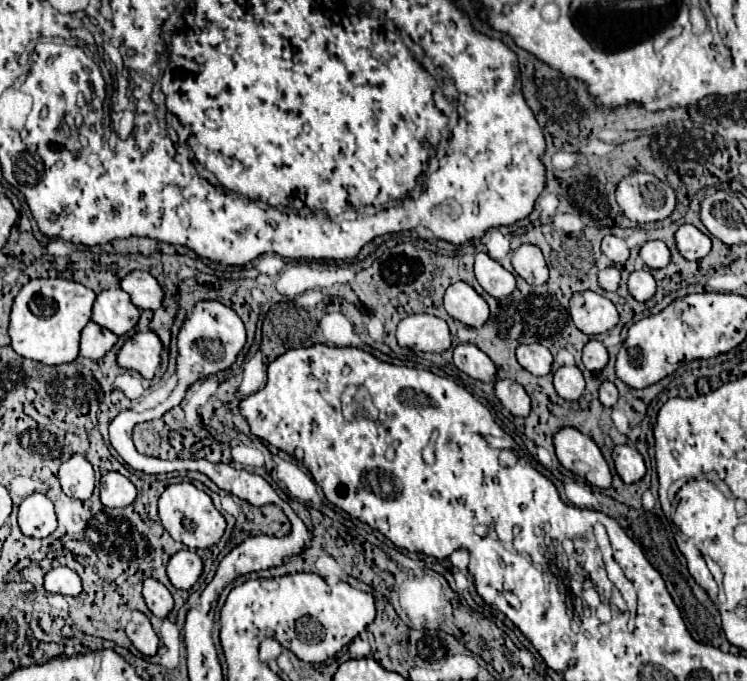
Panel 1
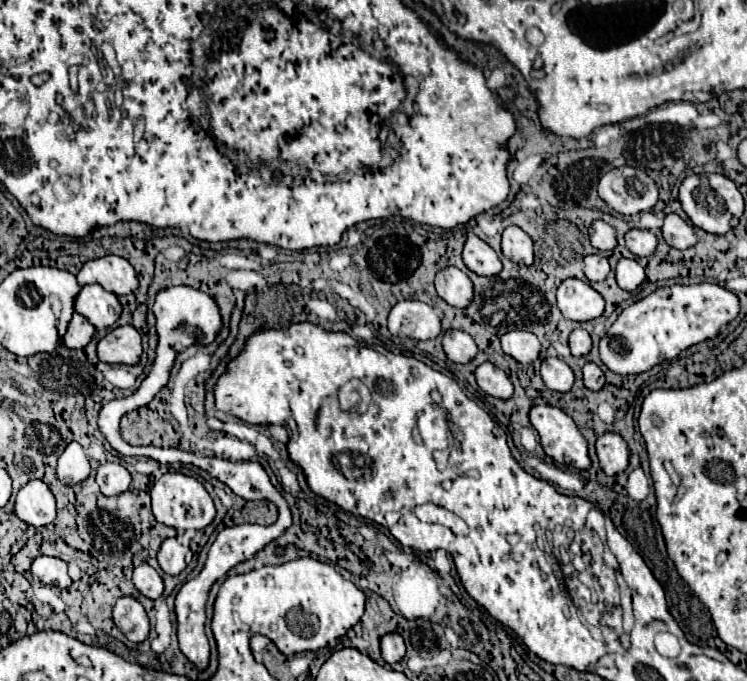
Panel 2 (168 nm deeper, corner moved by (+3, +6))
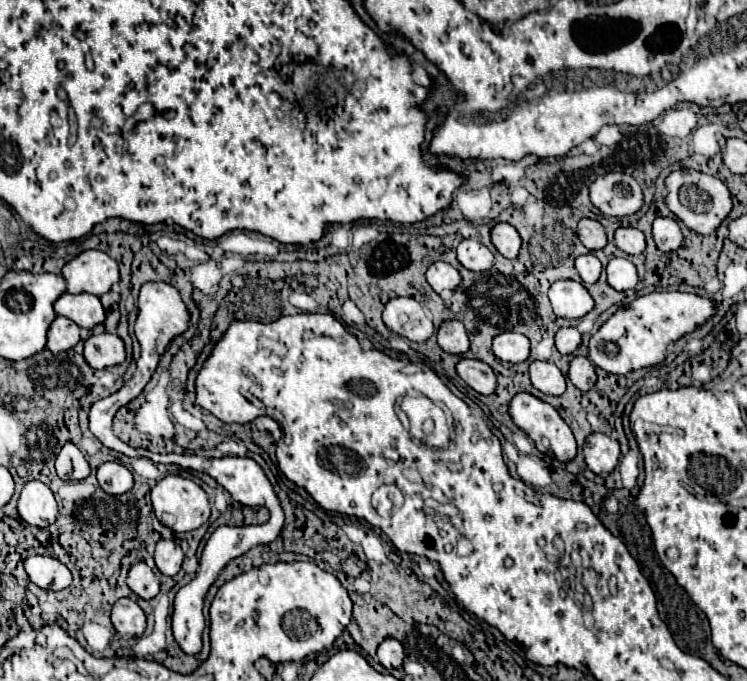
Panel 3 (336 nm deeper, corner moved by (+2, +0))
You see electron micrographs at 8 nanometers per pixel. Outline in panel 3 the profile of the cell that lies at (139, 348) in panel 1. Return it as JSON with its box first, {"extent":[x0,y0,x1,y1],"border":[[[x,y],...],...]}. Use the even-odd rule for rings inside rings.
{"extent":[84,334,124,370],"border":[[[92,334],[84,342],[84,360],[90,368],[102,370],[124,362],[124,342],[116,334]]]}

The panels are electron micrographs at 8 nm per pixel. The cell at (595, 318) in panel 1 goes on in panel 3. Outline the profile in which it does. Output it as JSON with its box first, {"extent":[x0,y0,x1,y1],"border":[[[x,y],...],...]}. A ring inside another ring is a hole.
{"extent":[548,280,594,318],"border":[[[556,280],[548,290],[548,298],[554,314],[562,318],[580,318],[594,308],[588,290],[574,280]]]}

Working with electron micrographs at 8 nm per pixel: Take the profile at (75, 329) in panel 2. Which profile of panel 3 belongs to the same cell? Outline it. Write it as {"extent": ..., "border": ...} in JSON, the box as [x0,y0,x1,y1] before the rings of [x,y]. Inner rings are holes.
{"extent":[46,316,80,354],"border":[[[58,316],[46,334],[46,348],[52,354],[58,354],[62,350],[70,350],[70,346],[76,346],[80,342],[80,328],[78,324],[70,322],[68,318]]]}

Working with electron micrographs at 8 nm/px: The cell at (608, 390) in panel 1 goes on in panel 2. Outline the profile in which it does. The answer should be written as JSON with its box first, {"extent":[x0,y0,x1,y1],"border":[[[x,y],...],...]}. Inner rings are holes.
{"extent":[583,364,605,390],"border":[[[585,364],[583,368],[583,382],[589,390],[601,390],[605,386],[605,374],[601,372],[601,368],[597,364]]]}

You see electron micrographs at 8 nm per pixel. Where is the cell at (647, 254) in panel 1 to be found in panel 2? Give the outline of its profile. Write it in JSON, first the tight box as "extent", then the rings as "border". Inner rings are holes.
{"extent":[625,228,657,258],"border":[[[639,228],[629,230],[629,232],[625,234],[625,242],[627,242],[627,248],[629,248],[635,256],[645,256],[645,258],[653,256],[653,252],[655,252],[655,248],[657,248],[657,238],[655,238],[655,234],[649,232],[649,230],[639,230]]]}

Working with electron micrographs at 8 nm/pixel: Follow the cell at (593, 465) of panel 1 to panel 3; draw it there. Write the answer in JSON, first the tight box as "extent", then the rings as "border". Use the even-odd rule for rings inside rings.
{"extent":[508,392,576,462],"border":[[[518,392],[508,404],[508,414],[510,414],[512,422],[534,440],[536,448],[542,454],[550,454],[560,462],[568,462],[576,456],[576,440],[572,436],[570,426],[560,418],[560,414],[550,404],[542,402],[540,398],[532,396],[528,392]]]}

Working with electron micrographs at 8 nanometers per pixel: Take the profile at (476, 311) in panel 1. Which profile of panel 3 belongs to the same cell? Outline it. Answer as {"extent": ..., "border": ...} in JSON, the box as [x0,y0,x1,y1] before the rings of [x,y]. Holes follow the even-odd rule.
{"extent":[426,262,462,294],"border":[[[448,262],[430,264],[426,270],[426,280],[434,288],[434,292],[438,292],[438,294],[442,290],[454,290],[458,286],[458,282],[462,282],[460,272]]]}

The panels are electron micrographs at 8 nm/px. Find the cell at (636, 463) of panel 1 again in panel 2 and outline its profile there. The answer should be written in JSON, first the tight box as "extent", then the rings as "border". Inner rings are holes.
{"extent":[595,432,631,476],"border":[[[607,432],[607,434],[599,436],[595,448],[597,448],[599,464],[607,476],[623,474],[629,468],[631,452],[627,448],[627,442],[619,434]]]}

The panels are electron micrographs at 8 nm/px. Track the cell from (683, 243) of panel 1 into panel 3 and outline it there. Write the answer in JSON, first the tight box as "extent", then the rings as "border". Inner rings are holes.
{"extent":[652,218,684,252],"border":[[[656,218],[652,222],[652,236],[654,236],[658,250],[662,250],[662,252],[678,250],[684,240],[680,226],[674,218]]]}

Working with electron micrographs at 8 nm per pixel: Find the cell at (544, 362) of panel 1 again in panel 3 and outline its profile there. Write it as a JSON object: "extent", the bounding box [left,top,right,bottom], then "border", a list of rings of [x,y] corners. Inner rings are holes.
{"extent":[492,332,530,362],"border":[[[502,332],[492,342],[492,352],[506,362],[524,362],[530,354],[530,340],[524,334]]]}

